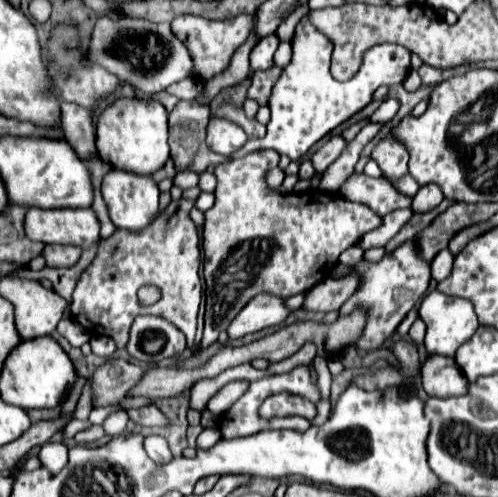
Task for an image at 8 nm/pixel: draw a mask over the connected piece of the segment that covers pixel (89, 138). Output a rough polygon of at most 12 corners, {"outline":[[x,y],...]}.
{"outline":[[62,102],[65,139],[86,160],[97,154],[92,112]]}

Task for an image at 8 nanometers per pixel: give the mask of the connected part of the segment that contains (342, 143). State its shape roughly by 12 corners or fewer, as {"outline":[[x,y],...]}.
{"outline":[[332,136],[312,164],[324,172],[346,148],[344,136]]}

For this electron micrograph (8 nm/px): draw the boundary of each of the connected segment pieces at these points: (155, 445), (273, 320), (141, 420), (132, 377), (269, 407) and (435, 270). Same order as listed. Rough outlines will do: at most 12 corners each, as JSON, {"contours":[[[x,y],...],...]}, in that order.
{"contours":[[[146,436],[144,450],[156,464],[172,460],[162,436]],[[262,292],[238,312],[230,338],[282,324],[290,314],[284,298]],[[154,404],[128,410],[140,426],[164,426],[164,414]],[[110,358],[94,370],[94,406],[116,404],[146,374]],[[284,392],[259,408],[265,419],[298,415],[312,420],[310,400]],[[448,248],[432,260],[432,278],[438,282],[450,274],[454,256]]]}

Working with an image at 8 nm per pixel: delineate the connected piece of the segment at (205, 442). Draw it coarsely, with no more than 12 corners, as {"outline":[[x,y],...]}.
{"outline":[[206,428],[196,440],[196,448],[210,448],[220,440],[220,430]]}

